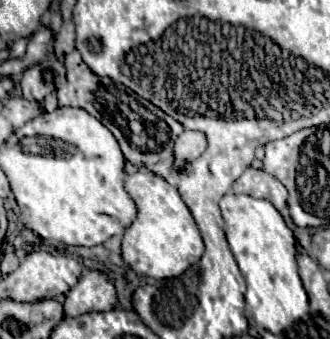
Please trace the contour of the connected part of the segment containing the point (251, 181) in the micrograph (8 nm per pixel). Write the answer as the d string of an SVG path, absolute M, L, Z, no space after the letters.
M246 168L244 174L234 182L232 188L236 194L250 194L252 198L266 198L268 202L276 206L280 214L286 214L288 210L286 208L286 198L288 198L286 188L264 170Z

